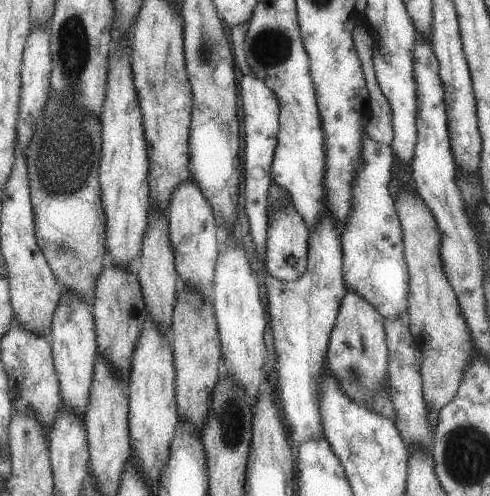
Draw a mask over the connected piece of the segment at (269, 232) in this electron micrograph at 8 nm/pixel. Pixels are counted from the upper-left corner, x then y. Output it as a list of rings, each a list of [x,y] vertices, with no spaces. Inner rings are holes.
[[[282,199],[281,201],[272,201],[268,204],[267,200],[267,210],[265,211],[265,240],[263,243],[263,260],[264,268],[268,272],[268,276],[275,279],[277,282],[290,282],[299,278],[304,272],[307,261],[307,237],[309,234],[309,229],[303,222],[302,216],[295,210],[294,204],[290,199]]]

